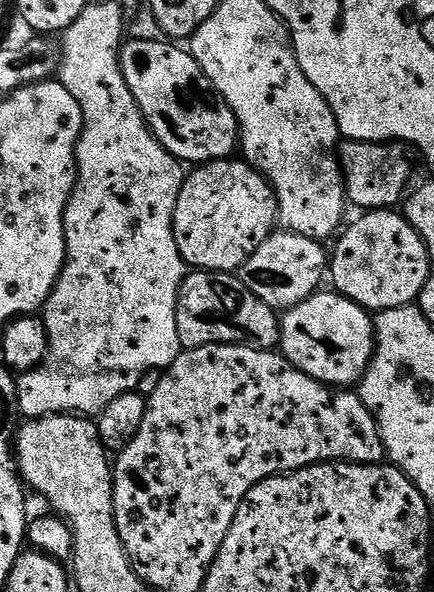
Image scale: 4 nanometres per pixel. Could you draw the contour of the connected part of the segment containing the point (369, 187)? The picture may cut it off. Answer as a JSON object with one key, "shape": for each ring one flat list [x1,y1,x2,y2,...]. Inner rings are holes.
{"shape":[[348,139,340,142,337,148,341,156,342,166,345,168,345,199,348,204,360,207,360,212,386,211,395,209,402,204,409,188,412,186,411,180,411,159,407,156,408,148,404,144,396,141,394,143,366,143,356,139]]}

